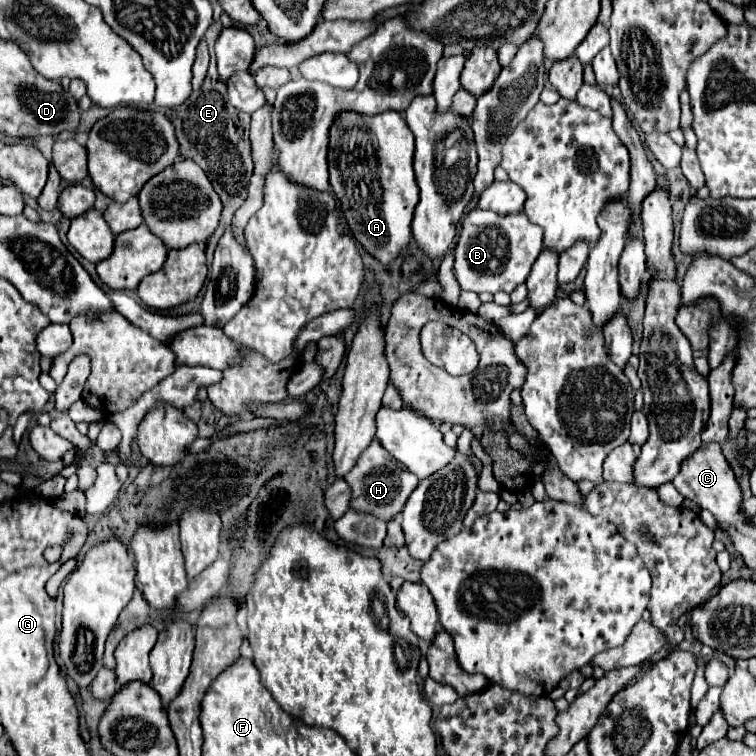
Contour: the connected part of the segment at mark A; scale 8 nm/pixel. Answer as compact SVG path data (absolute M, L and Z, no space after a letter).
M343 110L341 114L337 114L329 130L327 162L331 192L341 202L341 210L355 240L383 266L397 260L411 242L413 210L419 202L419 186L413 170L413 134L403 116L395 110L375 116L363 116L351 110Z

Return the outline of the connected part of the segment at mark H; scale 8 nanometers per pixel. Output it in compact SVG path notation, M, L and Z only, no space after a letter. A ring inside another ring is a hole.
M377 438L359 456L353 470L345 476L345 482L351 486L351 502L349 502L351 510L361 510L365 514L377 514L377 518L385 518L385 522L389 522L397 514L401 514L409 494L419 486L419 480L415 478L415 474L405 470L405 466L401 466L401 462L397 462L381 446L381 442L377 442ZM401 498L405 498L405 500L401 500Z

